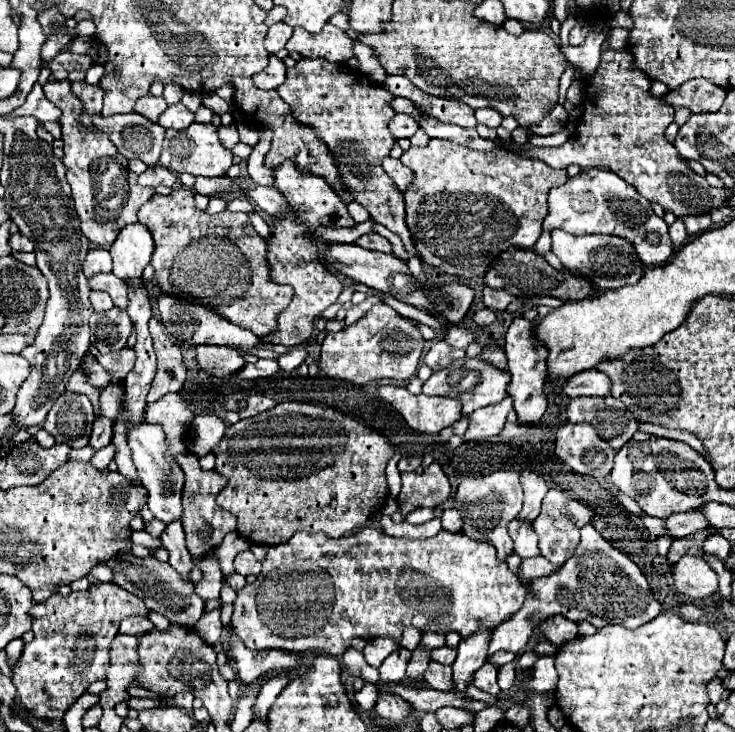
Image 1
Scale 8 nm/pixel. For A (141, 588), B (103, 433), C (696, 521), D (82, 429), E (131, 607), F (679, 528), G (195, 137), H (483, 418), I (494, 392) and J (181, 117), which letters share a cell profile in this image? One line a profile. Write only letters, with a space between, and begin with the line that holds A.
A
B
C F
D
E
G
H
I
J

